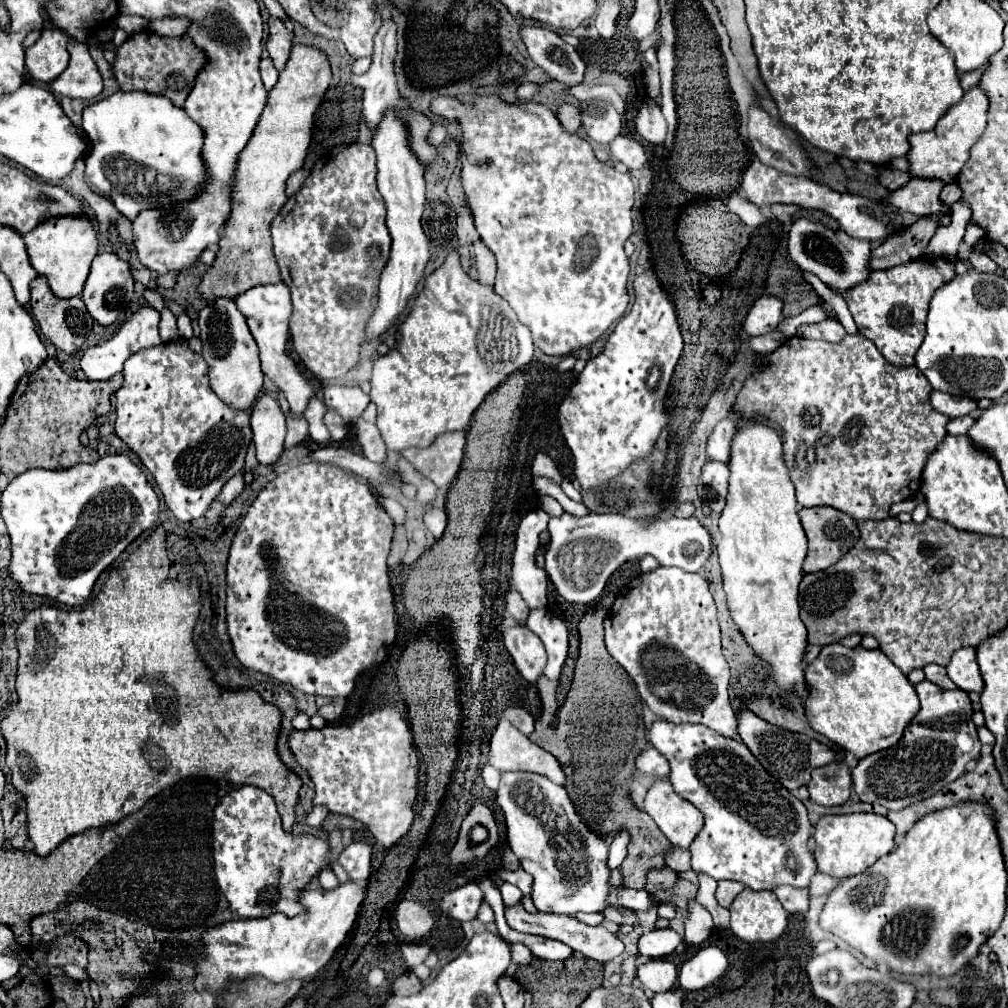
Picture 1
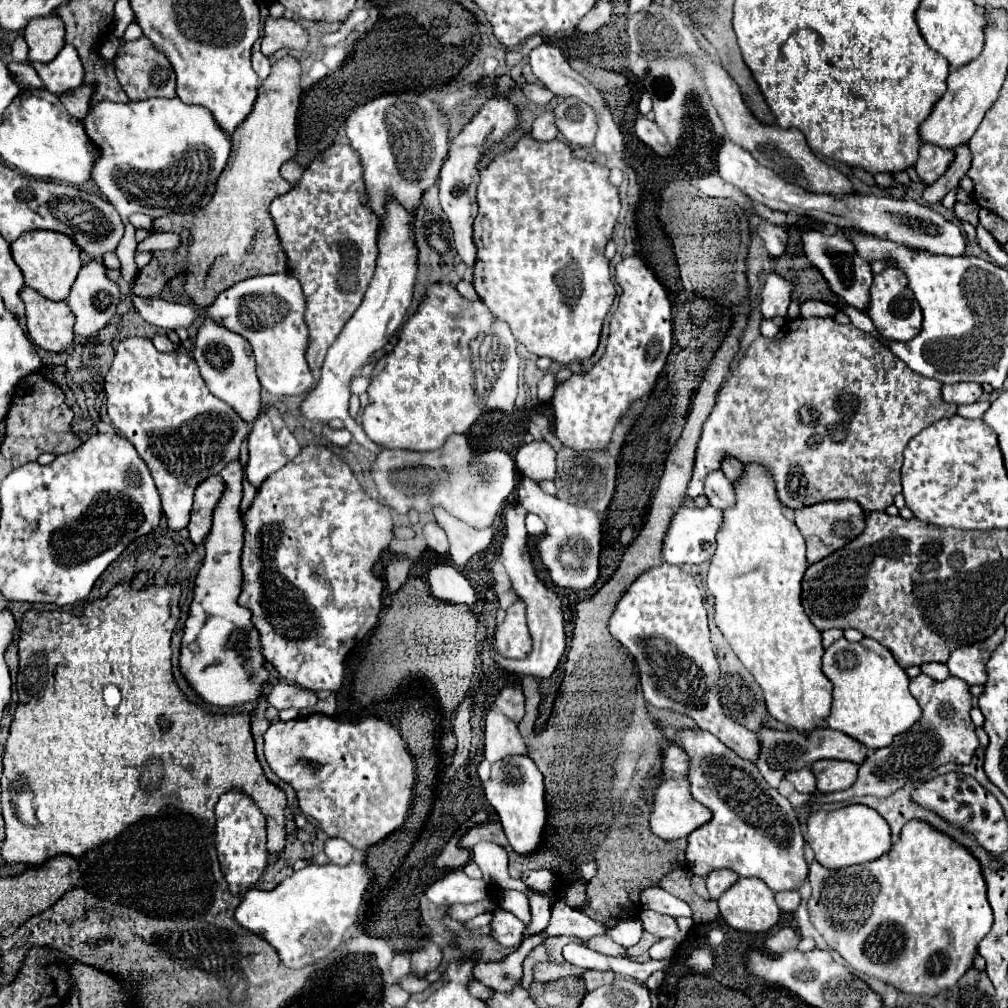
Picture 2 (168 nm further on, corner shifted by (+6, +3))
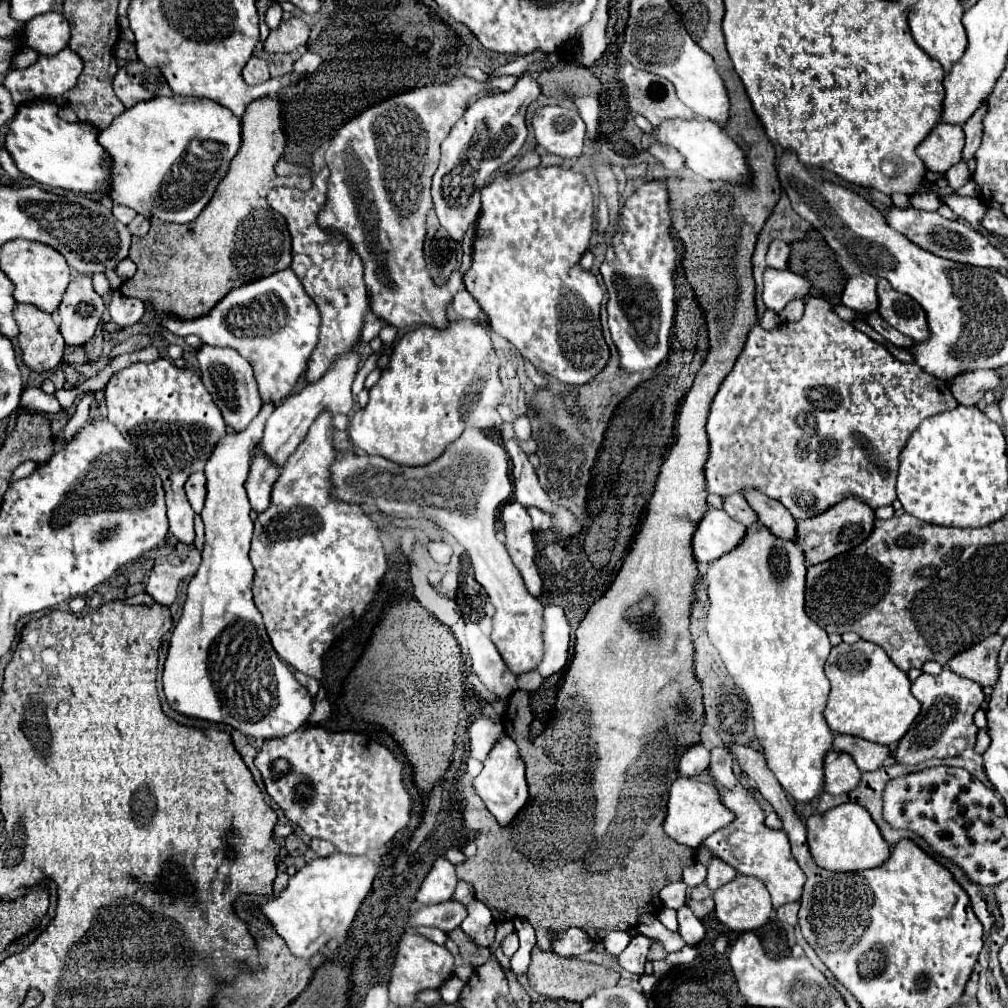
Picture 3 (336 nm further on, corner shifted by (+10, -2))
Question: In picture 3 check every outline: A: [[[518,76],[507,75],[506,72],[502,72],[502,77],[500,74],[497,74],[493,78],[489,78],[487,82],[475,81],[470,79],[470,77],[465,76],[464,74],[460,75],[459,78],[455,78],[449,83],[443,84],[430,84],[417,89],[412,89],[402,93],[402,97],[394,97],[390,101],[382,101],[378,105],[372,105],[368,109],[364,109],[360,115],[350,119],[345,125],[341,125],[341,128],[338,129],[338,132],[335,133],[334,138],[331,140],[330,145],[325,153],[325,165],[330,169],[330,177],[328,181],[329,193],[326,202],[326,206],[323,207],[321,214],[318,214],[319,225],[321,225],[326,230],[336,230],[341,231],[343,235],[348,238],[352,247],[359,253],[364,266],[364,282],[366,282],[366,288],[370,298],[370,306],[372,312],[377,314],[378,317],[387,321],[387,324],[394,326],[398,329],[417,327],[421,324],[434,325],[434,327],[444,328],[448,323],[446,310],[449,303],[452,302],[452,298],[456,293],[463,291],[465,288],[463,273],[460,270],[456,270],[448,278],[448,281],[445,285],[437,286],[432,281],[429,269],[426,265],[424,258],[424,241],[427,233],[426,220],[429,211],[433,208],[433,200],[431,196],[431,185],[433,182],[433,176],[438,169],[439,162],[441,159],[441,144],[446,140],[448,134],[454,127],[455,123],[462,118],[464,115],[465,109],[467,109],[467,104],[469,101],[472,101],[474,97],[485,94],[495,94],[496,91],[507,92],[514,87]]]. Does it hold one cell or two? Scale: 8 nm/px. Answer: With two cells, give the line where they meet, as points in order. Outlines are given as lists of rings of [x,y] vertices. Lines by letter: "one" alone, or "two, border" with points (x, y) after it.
A: one

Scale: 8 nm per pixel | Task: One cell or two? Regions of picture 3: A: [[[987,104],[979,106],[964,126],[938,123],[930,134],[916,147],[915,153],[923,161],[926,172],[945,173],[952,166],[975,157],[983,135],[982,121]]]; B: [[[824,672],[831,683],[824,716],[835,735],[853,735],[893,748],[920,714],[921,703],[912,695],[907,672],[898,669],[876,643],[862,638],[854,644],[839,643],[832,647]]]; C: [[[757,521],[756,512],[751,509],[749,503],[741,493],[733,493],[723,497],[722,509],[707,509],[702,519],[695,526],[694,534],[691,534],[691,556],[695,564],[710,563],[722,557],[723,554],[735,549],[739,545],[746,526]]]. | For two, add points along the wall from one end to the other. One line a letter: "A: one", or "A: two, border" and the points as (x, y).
A: two, border (962, 126), (962, 135), (964, 137), (961, 150), (962, 159)
B: one
C: two, border (722, 510), (725, 510), (745, 526)

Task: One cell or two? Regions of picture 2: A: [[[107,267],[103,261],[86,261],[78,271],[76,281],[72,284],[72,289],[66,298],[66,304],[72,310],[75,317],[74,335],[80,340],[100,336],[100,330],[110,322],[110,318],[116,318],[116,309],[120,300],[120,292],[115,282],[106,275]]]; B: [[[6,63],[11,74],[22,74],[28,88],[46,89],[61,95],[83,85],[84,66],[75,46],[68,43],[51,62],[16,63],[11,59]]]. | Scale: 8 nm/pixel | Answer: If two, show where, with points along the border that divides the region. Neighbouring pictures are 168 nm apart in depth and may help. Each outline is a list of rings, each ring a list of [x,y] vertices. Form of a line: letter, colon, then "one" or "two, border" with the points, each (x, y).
A: one
B: two, border (29, 62), (29, 65), (36, 72), (45, 88)

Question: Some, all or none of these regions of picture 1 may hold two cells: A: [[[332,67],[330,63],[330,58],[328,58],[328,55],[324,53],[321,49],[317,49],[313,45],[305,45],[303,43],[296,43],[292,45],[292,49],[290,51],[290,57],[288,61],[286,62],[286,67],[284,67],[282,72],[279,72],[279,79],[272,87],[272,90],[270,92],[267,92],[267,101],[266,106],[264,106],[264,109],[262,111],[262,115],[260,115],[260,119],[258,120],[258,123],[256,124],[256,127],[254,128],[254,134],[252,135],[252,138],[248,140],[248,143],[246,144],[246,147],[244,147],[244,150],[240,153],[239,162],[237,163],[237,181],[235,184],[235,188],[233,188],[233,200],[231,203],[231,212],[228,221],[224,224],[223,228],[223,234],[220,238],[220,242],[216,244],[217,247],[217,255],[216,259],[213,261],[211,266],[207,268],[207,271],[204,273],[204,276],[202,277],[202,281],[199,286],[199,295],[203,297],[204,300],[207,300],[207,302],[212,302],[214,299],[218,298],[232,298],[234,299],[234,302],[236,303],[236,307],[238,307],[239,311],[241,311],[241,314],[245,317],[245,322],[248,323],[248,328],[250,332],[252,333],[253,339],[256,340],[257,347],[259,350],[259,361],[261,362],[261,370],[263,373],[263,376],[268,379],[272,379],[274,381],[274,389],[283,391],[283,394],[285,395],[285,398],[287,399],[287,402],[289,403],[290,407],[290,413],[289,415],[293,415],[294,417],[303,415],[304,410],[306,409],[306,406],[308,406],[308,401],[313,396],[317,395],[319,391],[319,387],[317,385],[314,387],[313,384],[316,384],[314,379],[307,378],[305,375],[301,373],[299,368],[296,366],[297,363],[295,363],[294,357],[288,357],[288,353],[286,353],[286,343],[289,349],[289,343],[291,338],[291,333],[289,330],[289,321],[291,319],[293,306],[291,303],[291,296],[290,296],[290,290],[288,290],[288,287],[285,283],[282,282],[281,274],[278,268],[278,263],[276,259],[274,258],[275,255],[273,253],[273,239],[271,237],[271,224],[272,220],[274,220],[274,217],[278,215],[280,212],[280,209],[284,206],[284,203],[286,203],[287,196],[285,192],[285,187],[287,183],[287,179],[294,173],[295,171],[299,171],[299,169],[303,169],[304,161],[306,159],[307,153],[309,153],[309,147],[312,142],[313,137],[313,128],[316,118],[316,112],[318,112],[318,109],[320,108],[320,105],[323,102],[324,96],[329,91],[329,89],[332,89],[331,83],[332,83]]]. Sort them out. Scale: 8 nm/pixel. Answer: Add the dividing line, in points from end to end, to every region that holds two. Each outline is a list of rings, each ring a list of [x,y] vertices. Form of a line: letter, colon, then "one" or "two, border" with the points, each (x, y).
A: two, border (281, 282), (258, 284), (233, 298)

